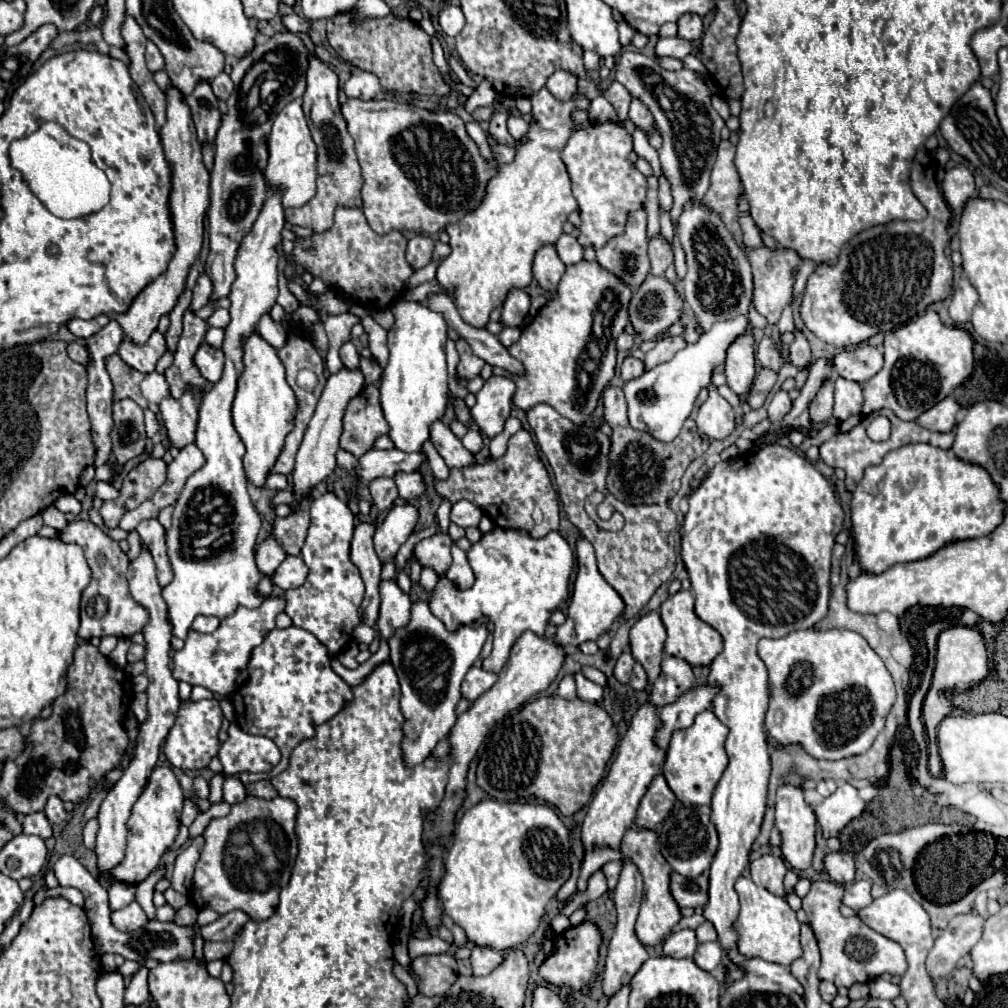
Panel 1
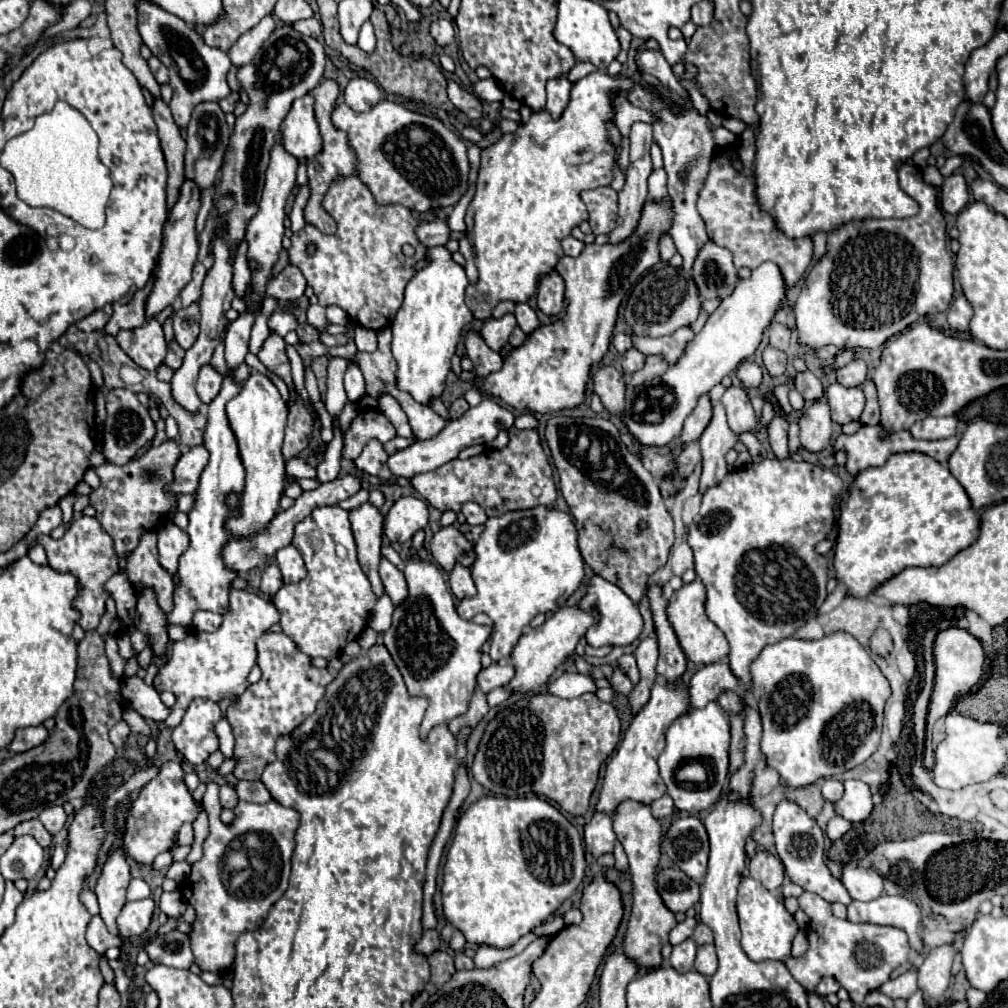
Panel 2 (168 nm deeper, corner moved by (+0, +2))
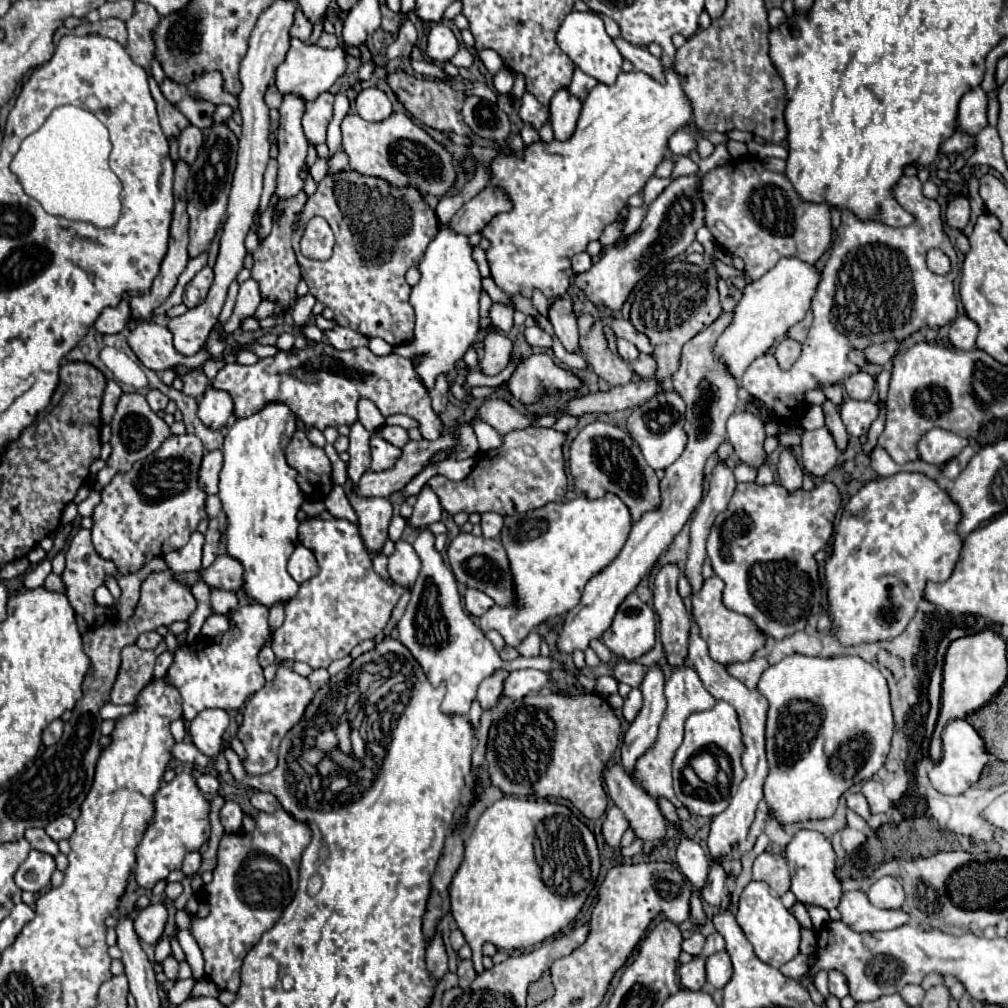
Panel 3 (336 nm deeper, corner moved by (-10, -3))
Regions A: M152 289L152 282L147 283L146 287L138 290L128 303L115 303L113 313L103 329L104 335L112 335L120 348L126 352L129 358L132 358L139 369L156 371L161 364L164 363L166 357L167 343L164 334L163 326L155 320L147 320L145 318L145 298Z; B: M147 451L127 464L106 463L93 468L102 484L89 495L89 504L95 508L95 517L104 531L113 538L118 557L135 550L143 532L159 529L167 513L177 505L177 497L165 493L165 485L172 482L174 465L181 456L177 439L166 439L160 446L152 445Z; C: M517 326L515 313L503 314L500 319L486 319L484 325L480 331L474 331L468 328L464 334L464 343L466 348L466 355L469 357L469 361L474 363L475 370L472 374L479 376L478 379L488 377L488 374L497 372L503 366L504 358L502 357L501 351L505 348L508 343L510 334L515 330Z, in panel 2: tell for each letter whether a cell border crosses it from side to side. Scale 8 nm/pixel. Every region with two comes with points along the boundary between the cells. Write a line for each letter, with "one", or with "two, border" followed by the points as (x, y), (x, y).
A: two, border (147, 321), (133, 329), (121, 329), (115, 337)
B: one
C: two, border (480, 331), (481, 337), (493, 349), (500, 351)

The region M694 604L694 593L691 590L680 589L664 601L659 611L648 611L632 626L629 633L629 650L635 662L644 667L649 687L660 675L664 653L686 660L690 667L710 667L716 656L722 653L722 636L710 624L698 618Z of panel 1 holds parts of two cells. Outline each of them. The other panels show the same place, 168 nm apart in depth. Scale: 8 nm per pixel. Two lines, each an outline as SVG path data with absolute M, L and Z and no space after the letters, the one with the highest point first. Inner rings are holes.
M680 589L676 594L669 596L659 608L659 616L667 635L663 651L675 658L686 660L690 667L710 667L716 656L724 649L723 639L716 629L698 618L694 604L694 593L691 590Z
M648 611L634 623L629 634L629 650L635 662L644 667L650 687L660 675L667 637L659 611Z

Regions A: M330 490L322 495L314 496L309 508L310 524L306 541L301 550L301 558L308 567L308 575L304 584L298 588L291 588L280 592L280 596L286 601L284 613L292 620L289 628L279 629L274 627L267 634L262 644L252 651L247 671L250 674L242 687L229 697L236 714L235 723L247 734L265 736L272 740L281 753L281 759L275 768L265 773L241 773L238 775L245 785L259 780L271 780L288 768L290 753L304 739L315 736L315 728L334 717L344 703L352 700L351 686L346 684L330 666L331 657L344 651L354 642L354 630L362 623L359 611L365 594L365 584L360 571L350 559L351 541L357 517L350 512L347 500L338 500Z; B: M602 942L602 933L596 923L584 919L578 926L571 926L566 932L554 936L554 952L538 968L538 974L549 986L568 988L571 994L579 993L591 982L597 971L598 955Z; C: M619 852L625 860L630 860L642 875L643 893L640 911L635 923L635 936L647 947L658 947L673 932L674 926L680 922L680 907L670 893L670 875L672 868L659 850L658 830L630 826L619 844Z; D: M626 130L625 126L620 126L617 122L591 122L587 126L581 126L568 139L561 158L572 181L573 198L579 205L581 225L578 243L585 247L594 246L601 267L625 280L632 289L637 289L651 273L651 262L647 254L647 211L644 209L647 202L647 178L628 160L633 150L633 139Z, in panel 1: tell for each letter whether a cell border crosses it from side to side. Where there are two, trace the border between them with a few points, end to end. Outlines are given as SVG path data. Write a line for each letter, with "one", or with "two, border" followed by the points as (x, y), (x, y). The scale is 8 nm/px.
A: two, border (292, 625), (309, 631), (325, 647), (330, 657)
B: one
C: one
D: two, border (643, 208), (631, 211), (627, 215), (623, 232), (614, 235), (602, 247), (596, 250)

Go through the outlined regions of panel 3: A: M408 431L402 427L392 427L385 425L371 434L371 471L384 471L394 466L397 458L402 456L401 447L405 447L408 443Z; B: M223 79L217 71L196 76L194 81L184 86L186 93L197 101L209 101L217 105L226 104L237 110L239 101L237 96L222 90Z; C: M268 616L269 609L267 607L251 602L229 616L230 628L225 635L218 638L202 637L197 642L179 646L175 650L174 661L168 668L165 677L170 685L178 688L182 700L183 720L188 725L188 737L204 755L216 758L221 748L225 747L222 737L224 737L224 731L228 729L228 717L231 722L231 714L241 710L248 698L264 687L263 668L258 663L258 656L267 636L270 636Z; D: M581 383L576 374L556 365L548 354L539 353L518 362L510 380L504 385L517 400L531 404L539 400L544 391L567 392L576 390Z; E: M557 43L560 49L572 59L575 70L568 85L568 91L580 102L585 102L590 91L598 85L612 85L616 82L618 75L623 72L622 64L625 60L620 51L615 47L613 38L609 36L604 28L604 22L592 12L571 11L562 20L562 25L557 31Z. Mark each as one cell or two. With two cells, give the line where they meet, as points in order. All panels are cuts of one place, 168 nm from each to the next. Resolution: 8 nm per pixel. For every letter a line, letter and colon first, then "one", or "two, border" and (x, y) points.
A: two, border (376, 433), (388, 441), (400, 448)
B: one
C: two, border (231, 713), (222, 708), (208, 707), (202, 709), (187, 724)
D: one
E: two, border (575, 68), (578, 67), (583, 70), (598, 82)

